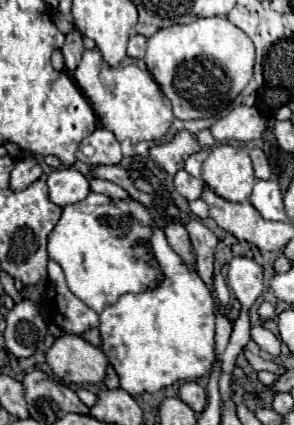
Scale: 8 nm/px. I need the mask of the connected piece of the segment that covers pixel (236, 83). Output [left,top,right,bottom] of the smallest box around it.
[145,17,255,119]

